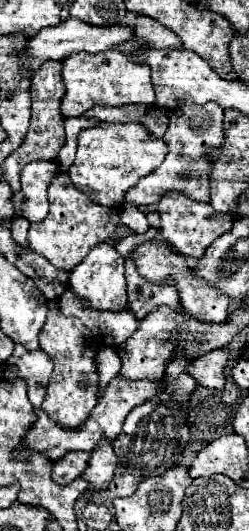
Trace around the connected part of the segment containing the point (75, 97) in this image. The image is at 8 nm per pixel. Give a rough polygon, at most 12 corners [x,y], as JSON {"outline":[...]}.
{"outline":[[118,50],[70,54],[64,118],[154,104],[150,68]]}

